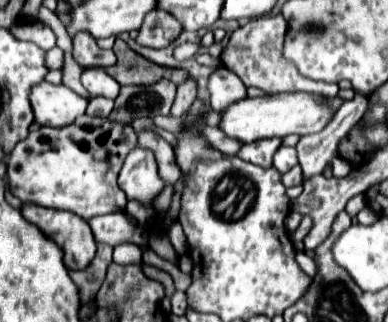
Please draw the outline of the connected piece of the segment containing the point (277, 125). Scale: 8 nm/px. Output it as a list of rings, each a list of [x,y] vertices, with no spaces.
[[[282,93],[282,95],[268,95],[258,99],[242,99],[230,105],[222,113],[220,129],[228,133],[228,137],[240,139],[242,143],[252,143],[266,137],[286,137],[290,133],[296,135],[310,135],[322,131],[334,113],[324,105],[326,97],[314,93]]]

